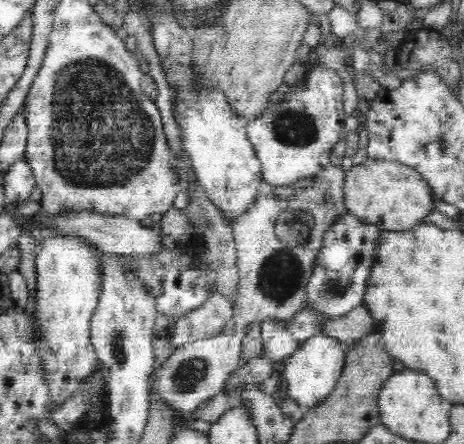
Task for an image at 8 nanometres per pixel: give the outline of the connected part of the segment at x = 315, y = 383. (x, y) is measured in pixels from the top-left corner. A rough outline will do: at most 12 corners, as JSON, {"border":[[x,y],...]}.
{"border":[[318,335],[287,358],[288,396],[311,410],[345,364],[337,338]]}

